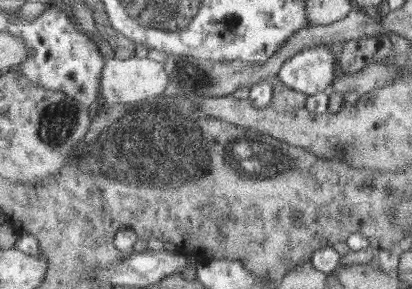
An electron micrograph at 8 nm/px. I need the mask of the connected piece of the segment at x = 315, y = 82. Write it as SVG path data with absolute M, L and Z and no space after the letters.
M326 44L303 48L286 61L278 77L291 89L306 96L328 92L336 81L337 62L330 46Z

